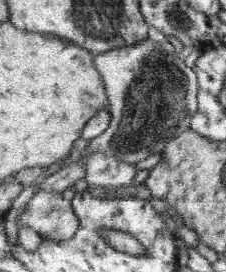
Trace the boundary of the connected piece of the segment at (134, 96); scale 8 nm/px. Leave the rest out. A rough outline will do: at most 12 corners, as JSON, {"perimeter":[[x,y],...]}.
{"perimeter":[[169,42],[96,55],[112,122],[46,178],[86,178],[90,151],[135,164],[200,113],[200,76]]}

